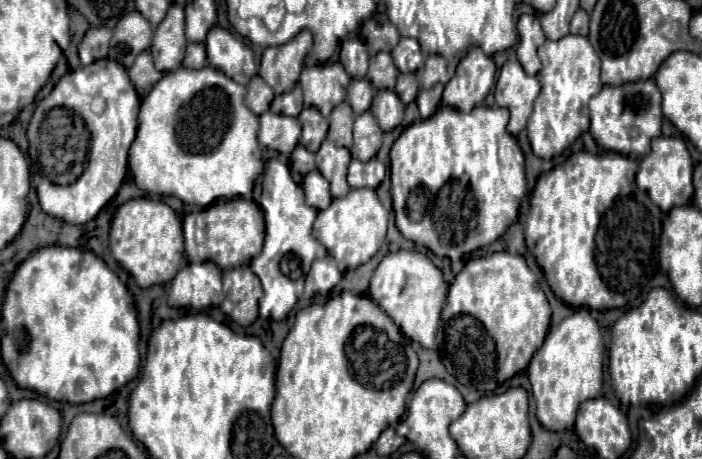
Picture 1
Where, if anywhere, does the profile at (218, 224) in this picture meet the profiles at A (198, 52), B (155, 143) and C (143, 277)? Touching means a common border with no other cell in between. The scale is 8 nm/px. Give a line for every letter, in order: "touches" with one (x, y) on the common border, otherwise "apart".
A: apart
B: touches (224, 198)
C: touches (183, 237)

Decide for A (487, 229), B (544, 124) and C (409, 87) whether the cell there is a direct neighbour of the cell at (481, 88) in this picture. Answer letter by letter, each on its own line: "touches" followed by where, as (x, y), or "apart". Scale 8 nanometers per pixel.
A: touches (460, 109)
B: apart
C: apart

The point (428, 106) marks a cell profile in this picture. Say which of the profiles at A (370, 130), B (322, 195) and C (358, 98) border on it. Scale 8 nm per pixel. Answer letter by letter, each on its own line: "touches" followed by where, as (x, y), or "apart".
A: apart
B: apart
C: apart

